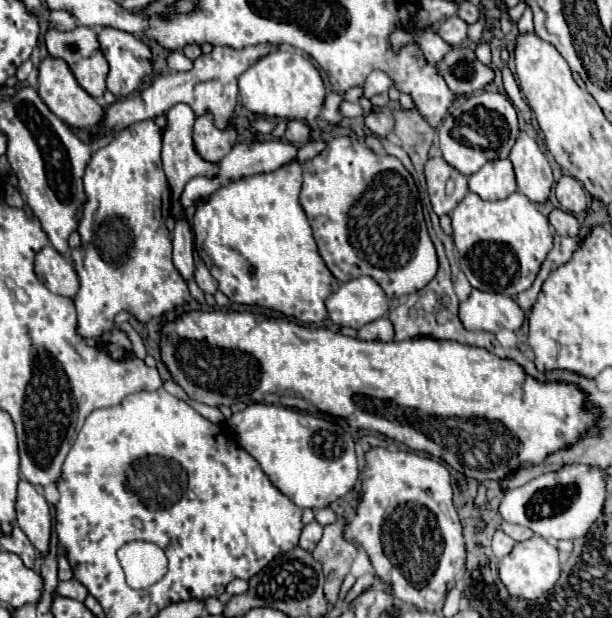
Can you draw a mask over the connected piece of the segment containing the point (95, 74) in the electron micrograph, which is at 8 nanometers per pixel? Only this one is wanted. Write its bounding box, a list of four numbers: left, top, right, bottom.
[44,26,108,98]

